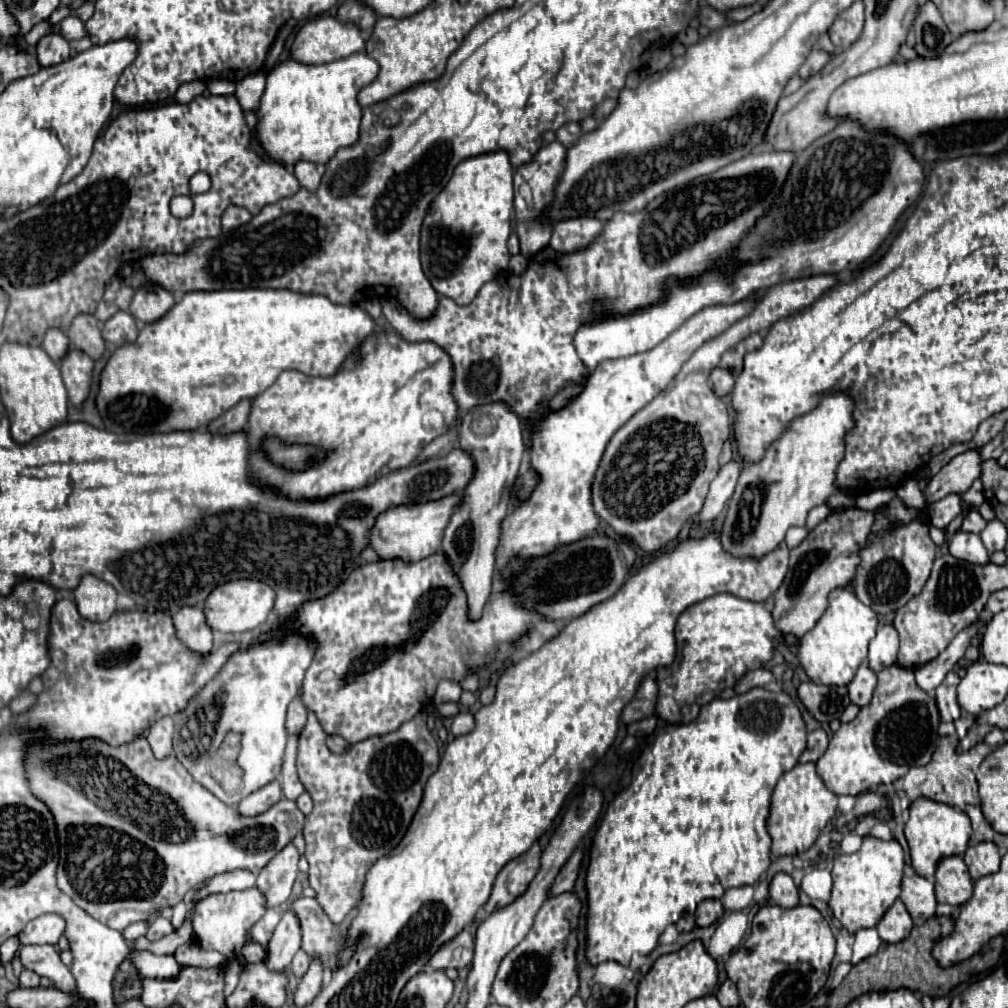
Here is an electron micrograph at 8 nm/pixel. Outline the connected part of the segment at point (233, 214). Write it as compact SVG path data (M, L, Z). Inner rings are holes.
M228 206L222 214L222 228L228 232L240 224L246 224L248 220L252 218L252 214L246 210L246 208L240 208L240 206Z

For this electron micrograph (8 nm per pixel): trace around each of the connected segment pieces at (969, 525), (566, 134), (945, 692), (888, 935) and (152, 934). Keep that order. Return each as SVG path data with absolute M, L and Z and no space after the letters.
M972 510L972 512L964 518L960 530L964 530L964 532L972 532L972 534L980 534L980 532L984 530L984 526L986 526L986 520L978 514L978 510Z
M568 122L568 124L564 124L564 126L556 132L556 138L558 138L566 148L570 148L570 146L574 146L574 142L578 142L578 138L580 138L582 134L584 134L584 132L582 132L582 128L580 128L578 122Z
M948 672L944 682L936 688L936 704L940 710L940 720L942 722L952 722L960 718L960 706L956 702L956 686L960 678L956 672Z
M896 900L888 910L886 914L882 916L882 920L878 922L876 926L880 938L888 944L894 944L894 942L900 942L904 940L910 930L912 930L912 918L904 906L902 900Z
M158 916L152 924L150 924L150 930L148 930L148 940L158 940L158 938L164 938L166 934L172 932L172 926L170 926L170 920L166 920L164 916Z

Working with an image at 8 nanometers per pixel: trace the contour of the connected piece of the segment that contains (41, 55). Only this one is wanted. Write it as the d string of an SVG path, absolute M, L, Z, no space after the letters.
M50 32L38 42L36 56L42 66L54 66L58 62L64 62L70 56L68 40L58 32Z

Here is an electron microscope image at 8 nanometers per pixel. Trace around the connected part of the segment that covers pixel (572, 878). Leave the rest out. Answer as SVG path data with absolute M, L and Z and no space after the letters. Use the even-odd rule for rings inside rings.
M576 850L568 862L562 866L562 870L558 872L554 884L550 886L550 892L548 892L548 898L552 898L554 894L564 894L564 892L572 892L574 888L574 882L576 882L576 876L578 876L578 868L580 868L580 862L582 862L582 850Z

